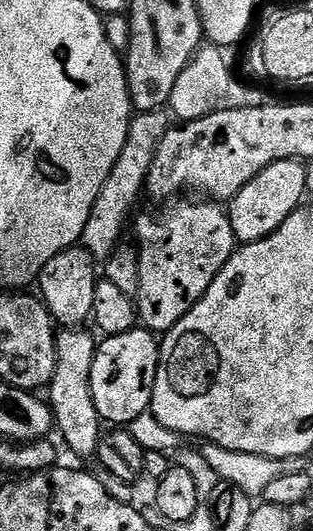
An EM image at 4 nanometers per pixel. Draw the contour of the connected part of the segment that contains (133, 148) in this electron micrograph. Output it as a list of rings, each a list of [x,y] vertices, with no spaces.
[[[162,110],[138,112],[131,119],[128,142],[124,142],[124,150],[120,150],[120,158],[116,158],[116,166],[112,166],[112,174],[108,174],[108,182],[104,182],[96,203],[92,205],[92,214],[88,214],[88,223],[84,225],[80,244],[92,253],[95,261],[104,262],[123,243],[122,231],[126,228],[126,219],[129,218],[138,195],[143,195],[152,162],[156,162],[156,150],[160,150],[160,142],[164,142],[164,134],[168,134],[171,127],[171,117]]]

